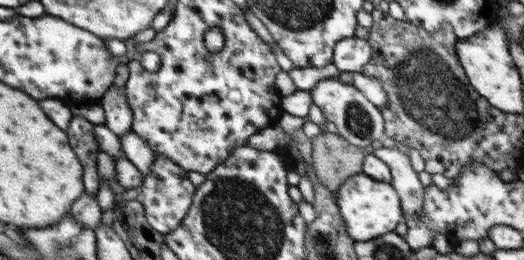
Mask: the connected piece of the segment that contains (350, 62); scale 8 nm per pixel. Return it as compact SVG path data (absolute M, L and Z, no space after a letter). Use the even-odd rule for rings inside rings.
M344 38L334 48L333 63L341 72L362 72L362 68L370 62L374 50L367 39Z

